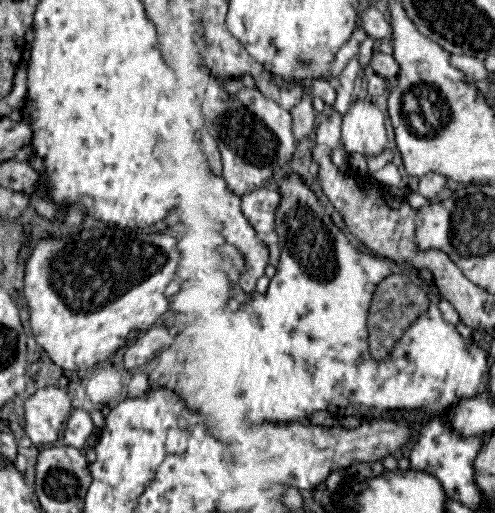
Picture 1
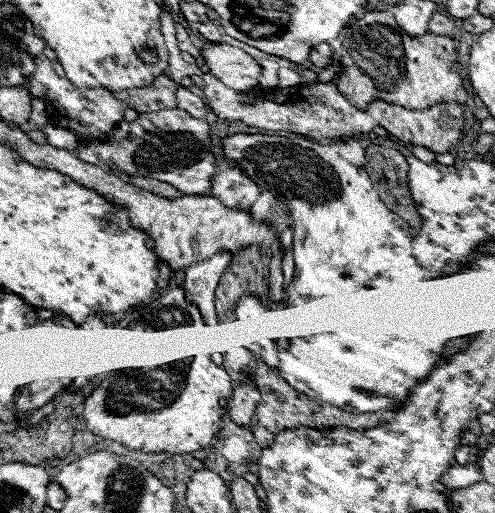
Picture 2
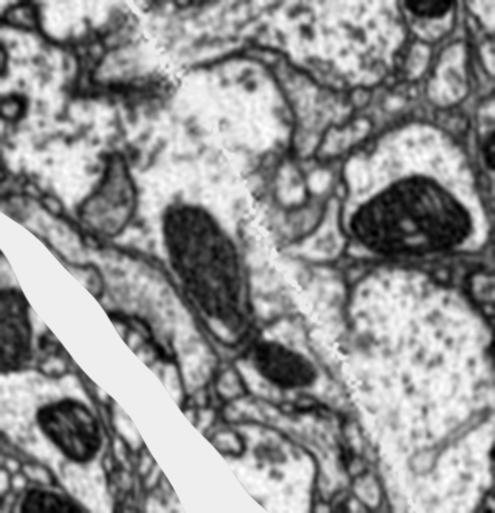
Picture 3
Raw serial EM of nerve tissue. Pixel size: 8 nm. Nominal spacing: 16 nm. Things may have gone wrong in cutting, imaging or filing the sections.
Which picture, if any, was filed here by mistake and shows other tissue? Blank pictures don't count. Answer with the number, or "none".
none

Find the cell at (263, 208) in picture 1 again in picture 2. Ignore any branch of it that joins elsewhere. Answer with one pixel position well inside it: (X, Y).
(233, 185)

